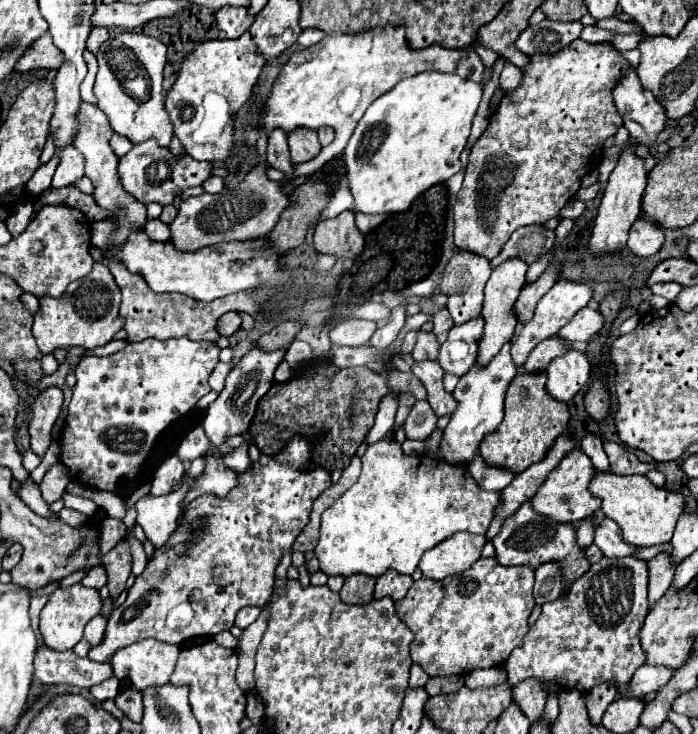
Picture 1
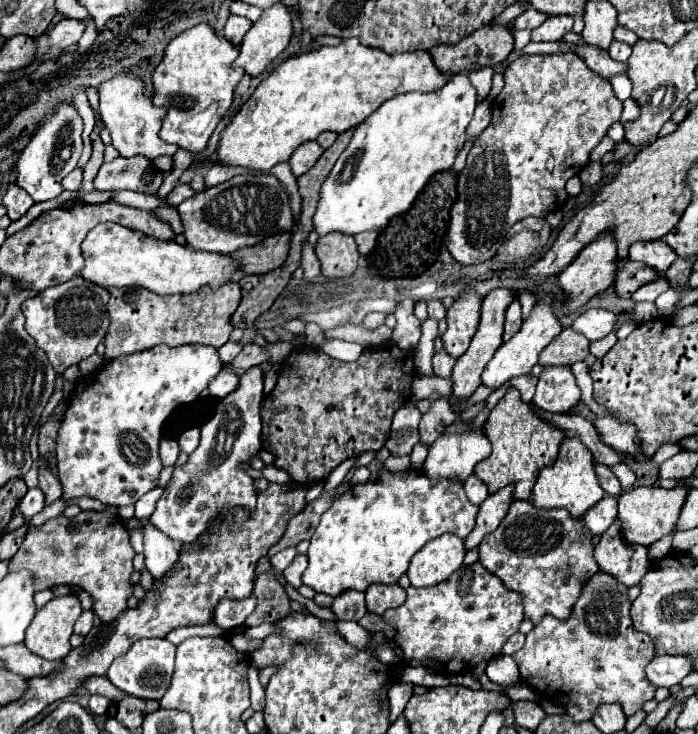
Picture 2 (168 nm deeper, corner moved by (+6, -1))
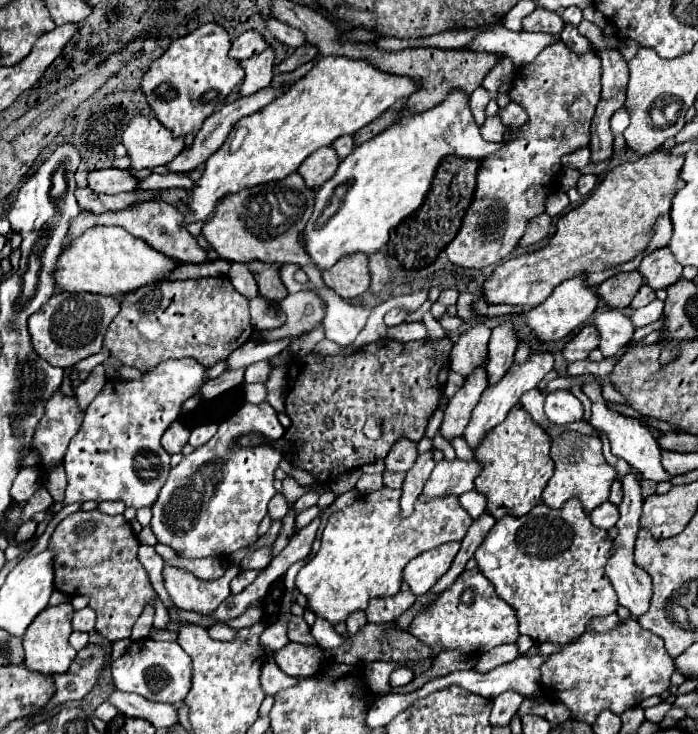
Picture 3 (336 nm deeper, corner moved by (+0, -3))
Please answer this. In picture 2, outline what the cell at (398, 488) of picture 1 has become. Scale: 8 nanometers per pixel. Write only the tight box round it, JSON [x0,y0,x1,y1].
[301,461,477,597]

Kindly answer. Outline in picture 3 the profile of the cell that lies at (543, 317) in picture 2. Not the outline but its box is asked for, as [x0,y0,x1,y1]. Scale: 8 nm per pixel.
[463,351,553,449]

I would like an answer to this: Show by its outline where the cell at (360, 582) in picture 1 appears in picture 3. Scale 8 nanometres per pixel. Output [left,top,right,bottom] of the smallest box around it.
[347,611,367,635]

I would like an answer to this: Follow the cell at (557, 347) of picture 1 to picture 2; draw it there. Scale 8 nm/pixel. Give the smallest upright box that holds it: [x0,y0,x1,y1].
[539,329,589,365]

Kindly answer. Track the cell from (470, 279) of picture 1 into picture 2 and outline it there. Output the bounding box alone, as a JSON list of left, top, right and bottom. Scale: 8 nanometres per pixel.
[441,287,481,359]

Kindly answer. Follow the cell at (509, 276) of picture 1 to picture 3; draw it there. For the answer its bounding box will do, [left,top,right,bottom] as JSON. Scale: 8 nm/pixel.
[439,361,489,441]

